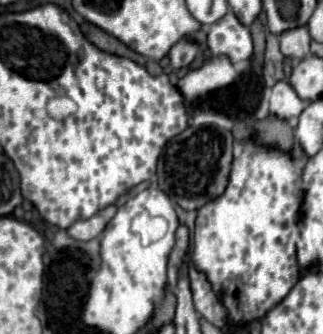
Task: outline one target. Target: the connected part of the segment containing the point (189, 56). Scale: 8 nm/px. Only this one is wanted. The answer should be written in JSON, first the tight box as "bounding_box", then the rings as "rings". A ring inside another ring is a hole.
{"bounding_box":[168,41,198,71],"rings":[[[180,41],[180,43],[176,43],[176,45],[170,49],[170,55],[168,55],[170,67],[172,67],[174,71],[188,67],[188,65],[192,63],[192,59],[196,57],[196,53],[198,53],[198,47],[196,47],[194,43],[190,43],[190,41]]]}

